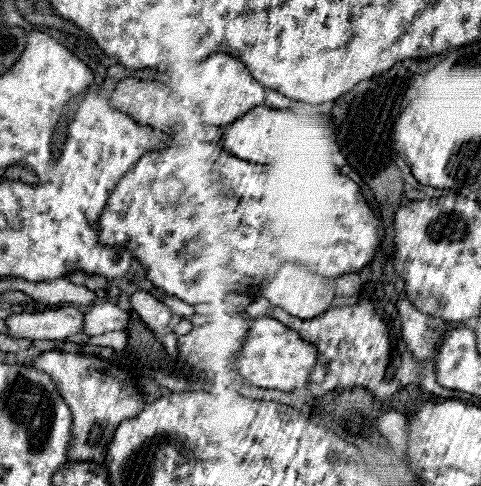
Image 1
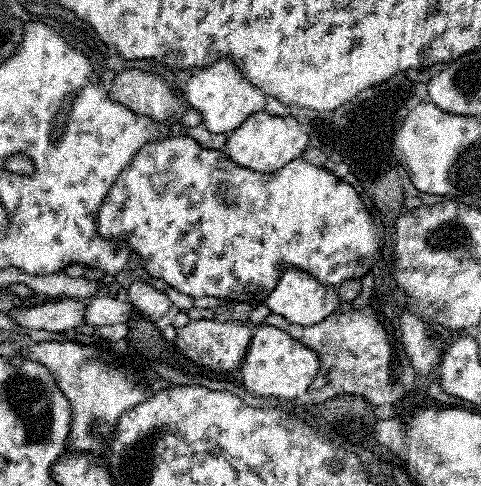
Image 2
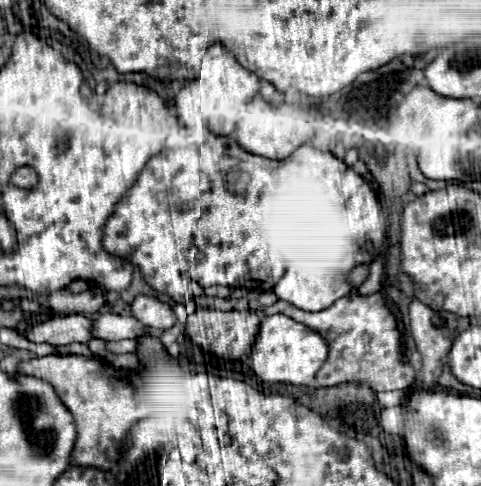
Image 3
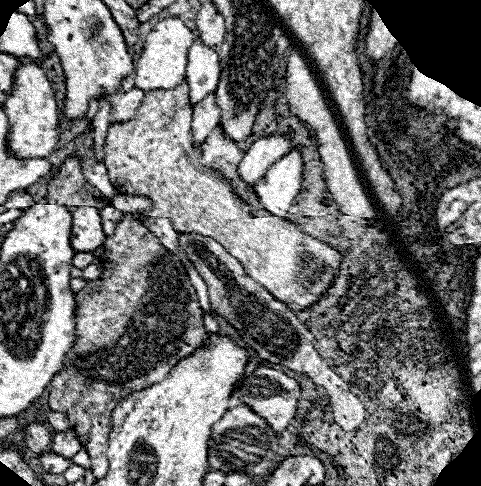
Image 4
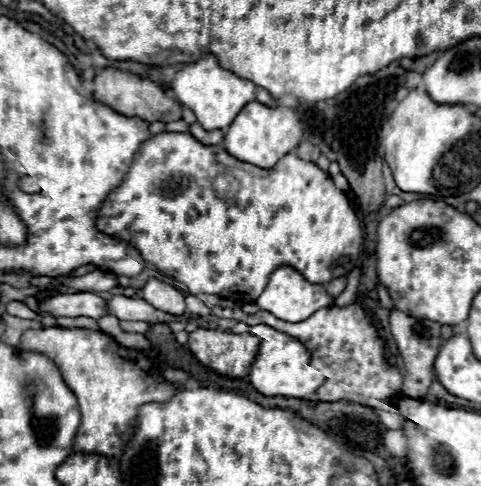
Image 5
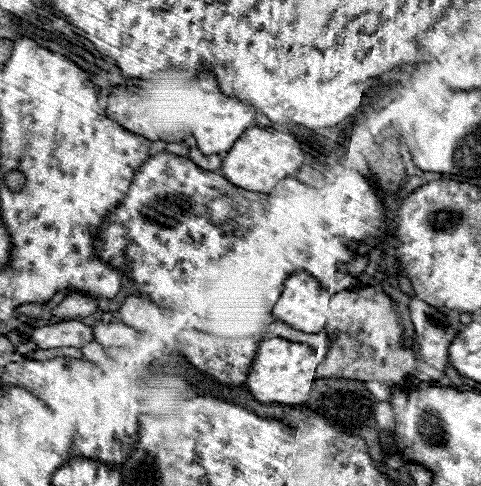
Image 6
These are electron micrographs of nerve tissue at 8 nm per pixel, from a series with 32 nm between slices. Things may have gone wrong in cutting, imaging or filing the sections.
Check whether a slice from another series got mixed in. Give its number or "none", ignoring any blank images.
4

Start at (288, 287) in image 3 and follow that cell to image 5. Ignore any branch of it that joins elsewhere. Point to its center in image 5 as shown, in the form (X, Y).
(289, 297)

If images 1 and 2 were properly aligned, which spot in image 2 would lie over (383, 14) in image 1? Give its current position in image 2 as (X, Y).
(385, 22)

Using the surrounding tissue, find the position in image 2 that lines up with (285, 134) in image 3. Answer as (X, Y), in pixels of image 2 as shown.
(276, 150)

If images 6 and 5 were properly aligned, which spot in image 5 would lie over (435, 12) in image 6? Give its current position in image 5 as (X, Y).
(436, 7)

